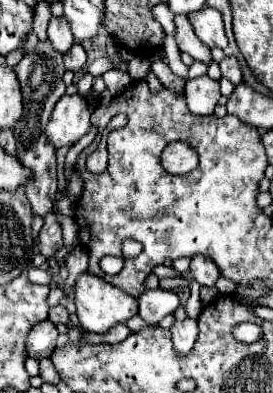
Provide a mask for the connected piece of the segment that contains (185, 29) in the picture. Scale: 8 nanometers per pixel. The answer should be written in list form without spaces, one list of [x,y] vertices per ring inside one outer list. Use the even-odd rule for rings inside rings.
[[[175,16],[175,24],[177,24],[175,40],[177,40],[179,50],[181,50],[181,52],[187,52],[193,60],[199,60],[199,62],[203,62],[203,64],[211,64],[211,62],[213,62],[211,50],[195,36],[189,18],[185,18],[185,16]]]

